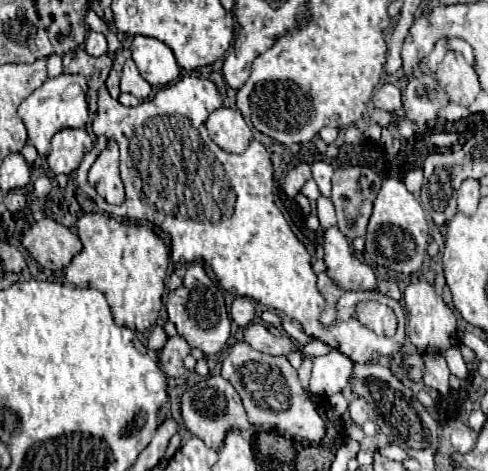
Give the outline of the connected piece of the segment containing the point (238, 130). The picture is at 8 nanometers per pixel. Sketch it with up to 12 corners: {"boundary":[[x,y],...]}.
{"boundary":[[237,109],[207,119],[211,139],[227,153],[243,153],[251,127]]}

